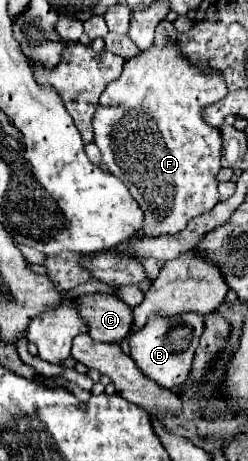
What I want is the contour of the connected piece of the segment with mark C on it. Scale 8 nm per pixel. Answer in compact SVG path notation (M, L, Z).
M86 295L78 299L78 307L90 325L90 337L102 343L120 343L132 331L132 307L114 295Z

